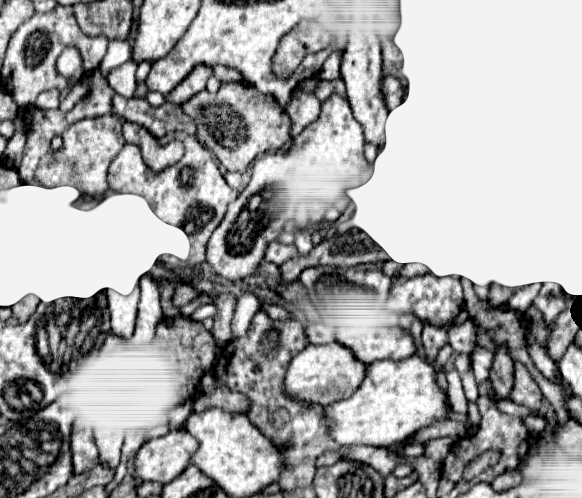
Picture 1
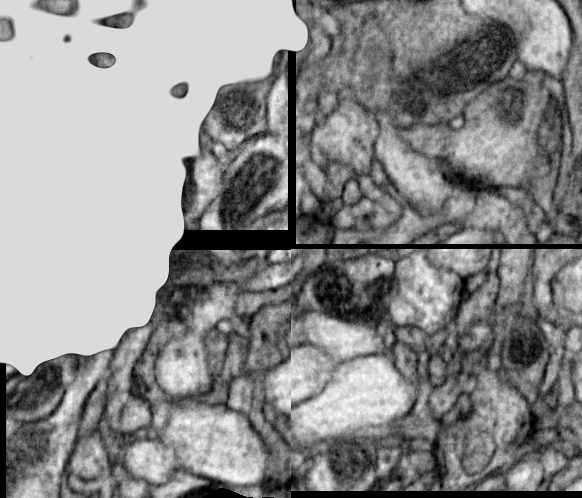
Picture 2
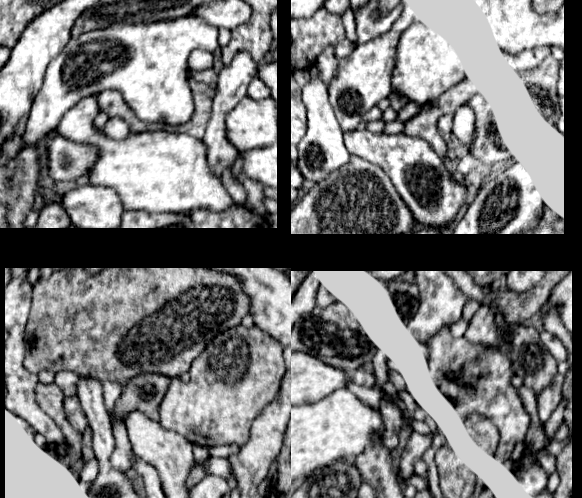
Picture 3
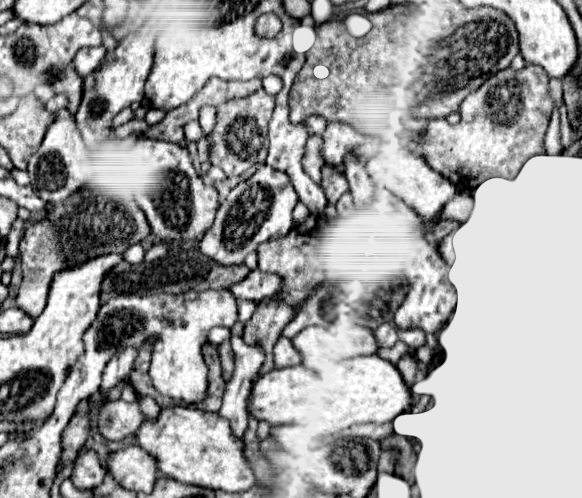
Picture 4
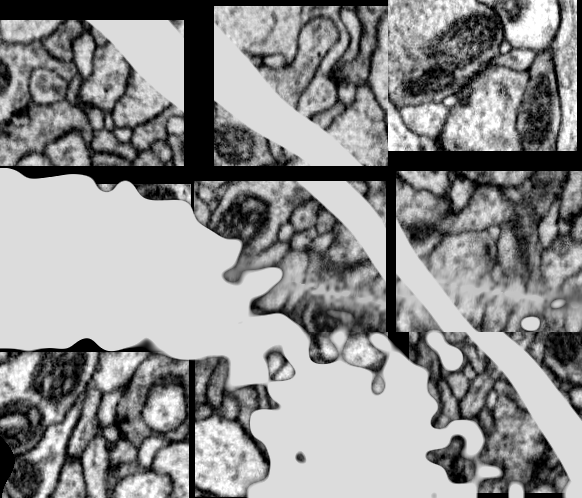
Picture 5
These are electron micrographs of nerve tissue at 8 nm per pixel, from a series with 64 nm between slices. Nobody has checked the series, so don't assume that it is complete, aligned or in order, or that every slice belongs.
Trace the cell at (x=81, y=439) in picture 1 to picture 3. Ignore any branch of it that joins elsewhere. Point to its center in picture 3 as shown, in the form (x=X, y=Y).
(x=52, y=222)

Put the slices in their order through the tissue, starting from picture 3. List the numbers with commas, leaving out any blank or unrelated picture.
3, 4, 2, 5, 1

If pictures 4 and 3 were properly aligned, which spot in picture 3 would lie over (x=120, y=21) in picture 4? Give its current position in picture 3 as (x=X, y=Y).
(x=366, y=19)

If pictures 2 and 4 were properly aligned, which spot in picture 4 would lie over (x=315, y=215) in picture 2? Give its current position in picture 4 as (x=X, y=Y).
(x=308, y=228)

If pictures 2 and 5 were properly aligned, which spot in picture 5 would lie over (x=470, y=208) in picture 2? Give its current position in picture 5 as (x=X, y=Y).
(x=472, y=207)

